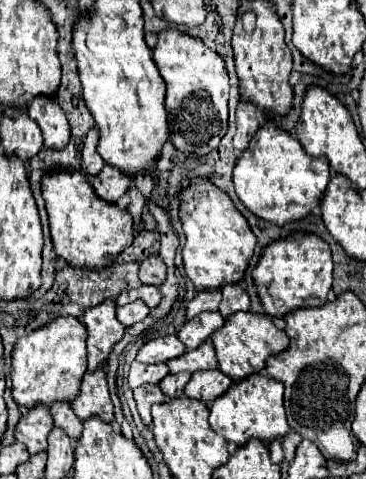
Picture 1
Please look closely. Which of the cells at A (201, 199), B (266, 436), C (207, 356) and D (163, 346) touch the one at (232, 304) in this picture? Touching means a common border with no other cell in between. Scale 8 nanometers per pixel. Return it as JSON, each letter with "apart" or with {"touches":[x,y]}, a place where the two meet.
{"A":{"touches":[230,283]},"B":"apart","C":"apart","D":"apart"}

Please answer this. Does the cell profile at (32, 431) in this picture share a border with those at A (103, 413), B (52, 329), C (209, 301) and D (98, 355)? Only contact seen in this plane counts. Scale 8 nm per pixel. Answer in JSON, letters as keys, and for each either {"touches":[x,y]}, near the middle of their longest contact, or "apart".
{"A":"apart","B":{"touches":[36,405]},"C":"apart","D":"apart"}

